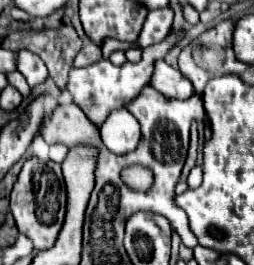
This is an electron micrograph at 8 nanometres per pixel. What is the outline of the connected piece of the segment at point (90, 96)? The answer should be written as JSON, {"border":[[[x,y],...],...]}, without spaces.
{"border":[[[182,33],[178,35],[168,35],[164,41],[144,47],[142,49],[142,59],[138,63],[130,63],[126,61],[124,65],[116,67],[110,61],[98,61],[94,65],[82,67],[82,69],[72,69],[70,71],[70,81],[68,81],[68,91],[72,95],[72,101],[86,113],[86,117],[94,123],[94,125],[102,125],[104,119],[108,117],[110,111],[126,107],[132,99],[136,99],[140,95],[140,91],[150,83],[152,71],[154,71],[154,63],[158,59],[164,59],[166,53],[182,39]]]}

